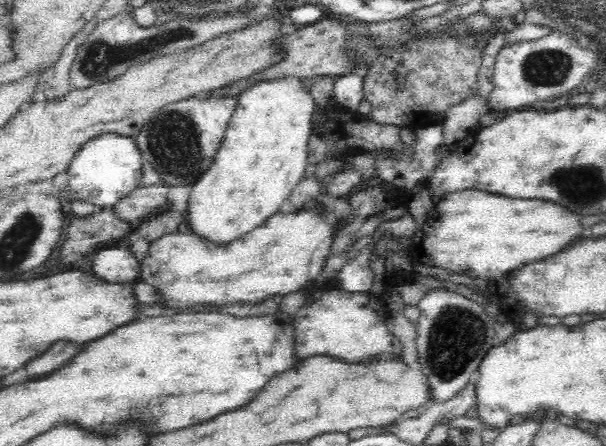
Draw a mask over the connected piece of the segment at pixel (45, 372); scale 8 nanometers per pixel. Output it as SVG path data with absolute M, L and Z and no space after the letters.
M56 343L36 361L30 361L26 366L28 381L39 380L49 376L57 369L64 367L71 359L78 355L78 348L74 344Z

